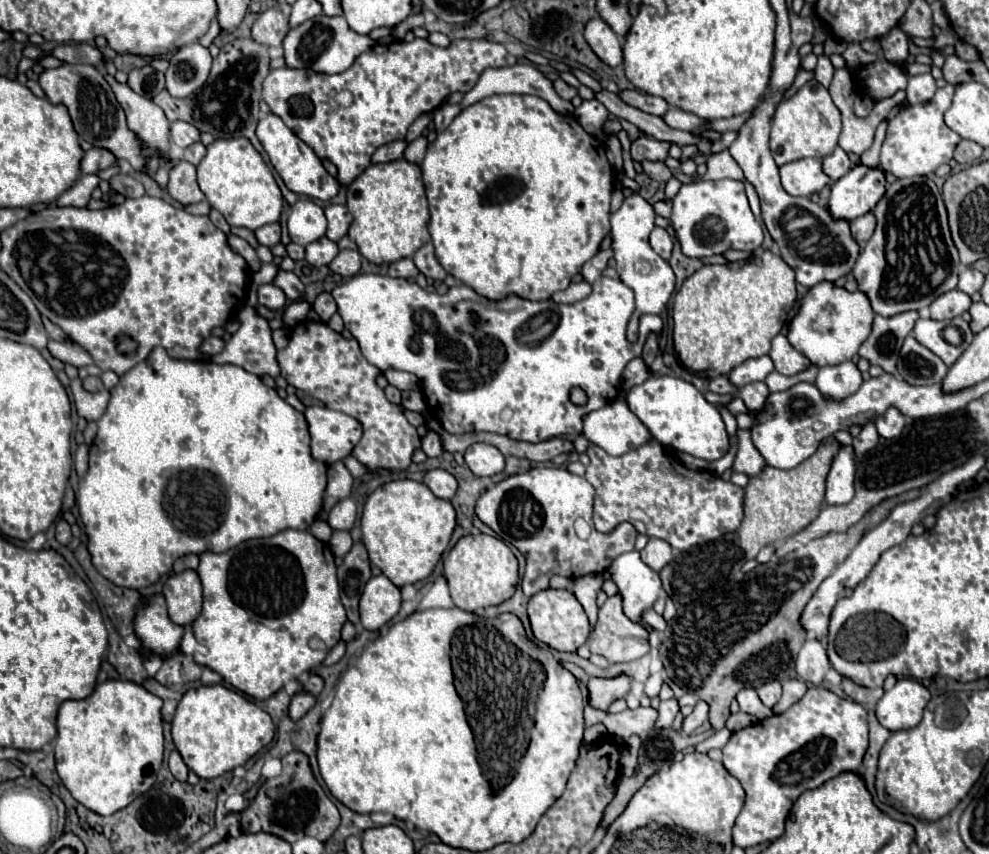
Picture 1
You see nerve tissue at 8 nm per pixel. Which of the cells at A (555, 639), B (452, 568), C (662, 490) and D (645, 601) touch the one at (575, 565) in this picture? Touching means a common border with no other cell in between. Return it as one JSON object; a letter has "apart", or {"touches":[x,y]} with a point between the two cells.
{"A":{"touches":[538,592]},"B":{"touches":[504,542]},"C":{"touches":[592,486]},"D":{"touches":[618,556]}}

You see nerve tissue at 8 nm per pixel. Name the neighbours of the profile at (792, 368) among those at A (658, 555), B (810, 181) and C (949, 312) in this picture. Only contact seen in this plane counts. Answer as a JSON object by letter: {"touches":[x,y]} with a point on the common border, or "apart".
{"A":"apart","B":"apart","C":"apart"}

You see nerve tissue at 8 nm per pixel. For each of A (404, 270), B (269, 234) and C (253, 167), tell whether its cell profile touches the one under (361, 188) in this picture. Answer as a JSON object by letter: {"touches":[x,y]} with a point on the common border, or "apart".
{"A":{"touches":[398,259]},"B":"apart","C":"apart"}

